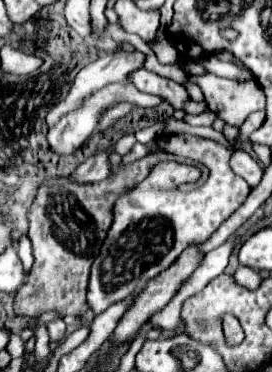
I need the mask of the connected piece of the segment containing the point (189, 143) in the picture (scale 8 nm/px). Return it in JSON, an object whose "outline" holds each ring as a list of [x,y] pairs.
{"outline":[[[163,134],[149,144],[151,152],[163,150],[167,154],[197,160],[211,166],[209,180],[191,192],[157,194],[155,188],[141,188],[141,184],[129,188],[113,206],[113,222],[103,240],[103,248],[91,266],[87,304],[95,314],[101,314],[107,306],[127,298],[135,290],[143,288],[151,276],[169,268],[187,248],[187,244],[205,242],[249,196],[249,184],[233,174],[229,168],[231,148],[191,134]]]}

